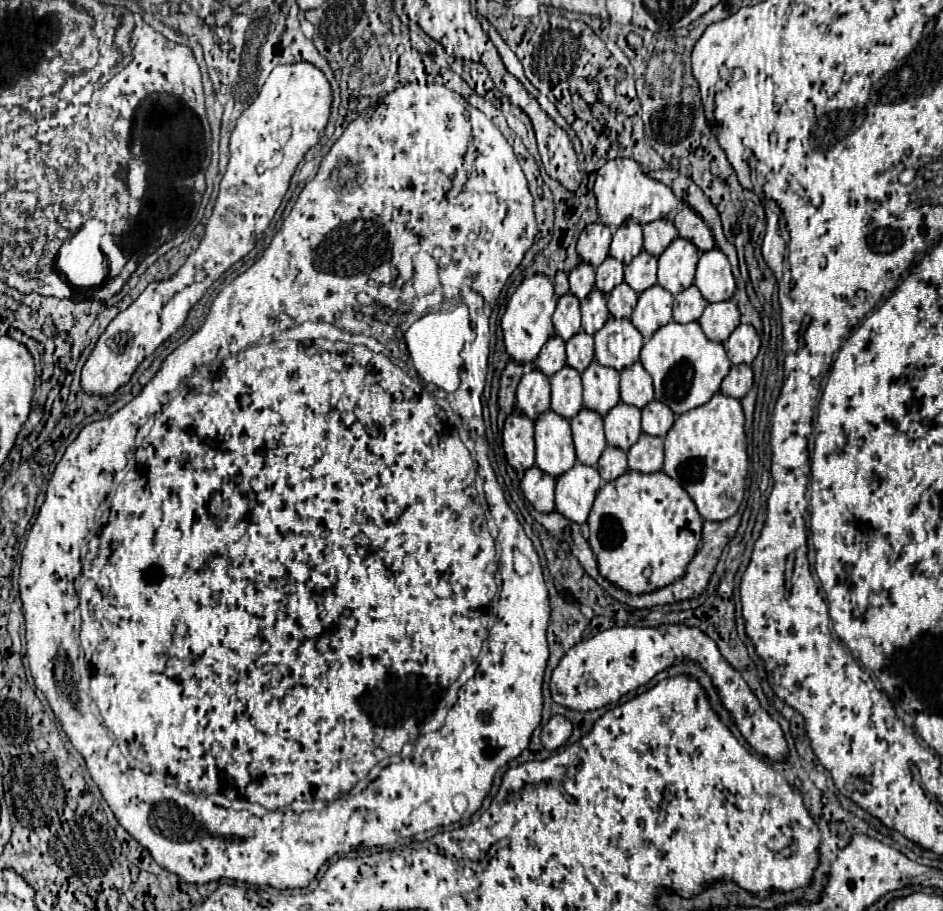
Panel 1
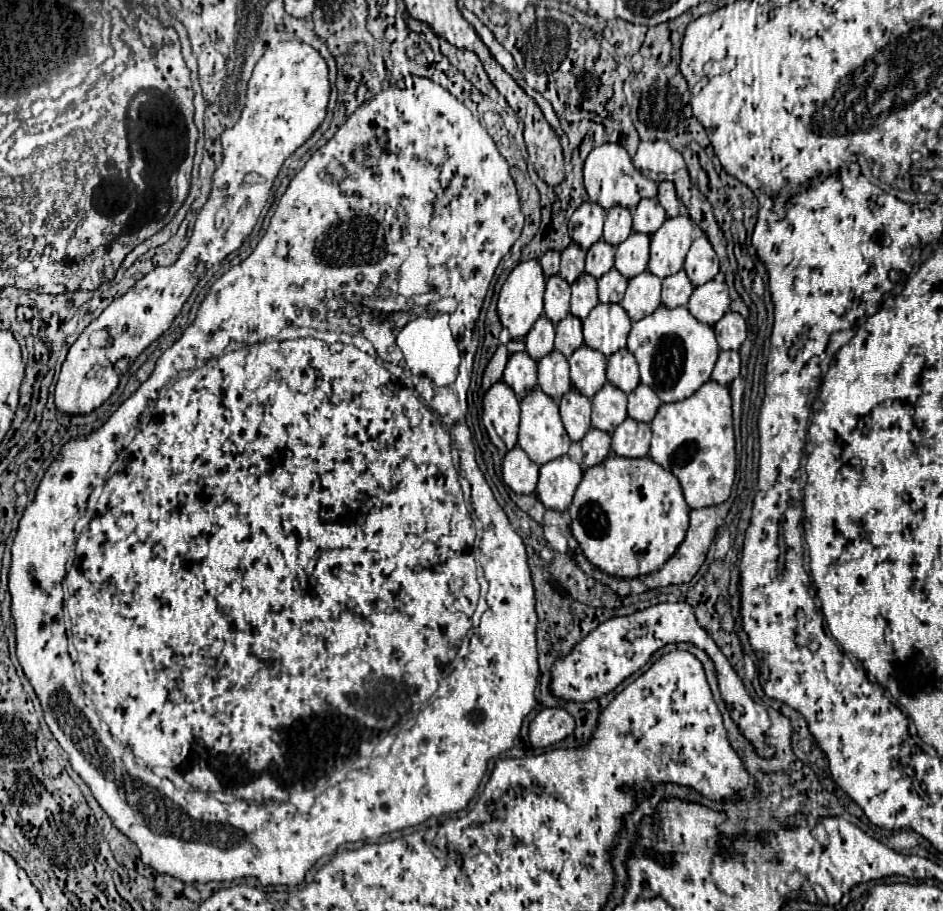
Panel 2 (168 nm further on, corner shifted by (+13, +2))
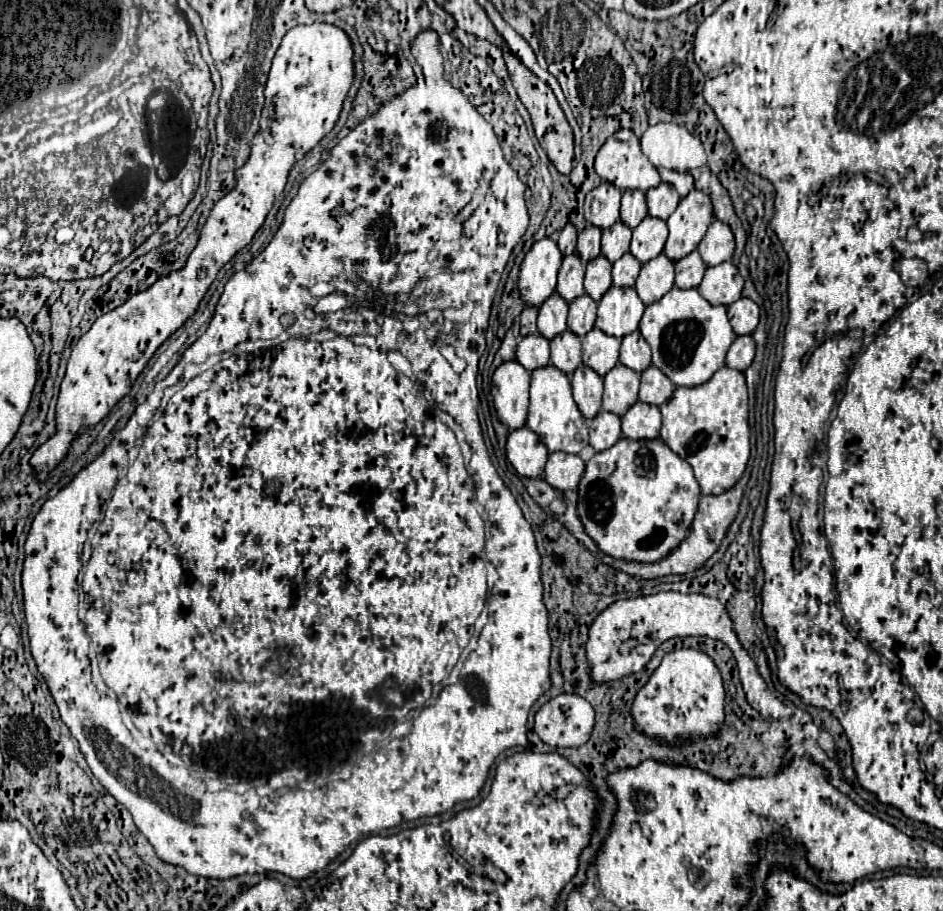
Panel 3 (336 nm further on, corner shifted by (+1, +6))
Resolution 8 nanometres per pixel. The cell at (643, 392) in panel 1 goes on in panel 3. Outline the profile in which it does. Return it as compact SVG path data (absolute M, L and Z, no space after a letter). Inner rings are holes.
M633 331L633 333L629 333L629 335L623 337L619 363L631 367L637 373L645 371L651 365L651 349L649 349L649 343L641 337L639 331Z

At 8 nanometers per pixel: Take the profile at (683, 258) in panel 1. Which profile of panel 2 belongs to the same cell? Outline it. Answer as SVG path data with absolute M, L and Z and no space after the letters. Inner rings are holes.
M687 215L667 219L659 231L651 235L651 259L647 271L659 279L681 271L685 255L691 247L691 229L693 221Z

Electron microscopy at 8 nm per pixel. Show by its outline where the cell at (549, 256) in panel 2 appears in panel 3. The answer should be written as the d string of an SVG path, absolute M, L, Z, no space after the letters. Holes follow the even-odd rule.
M567 223L567 225L563 227L557 243L559 243L559 249L561 249L563 255L573 253L573 251L575 251L575 243L577 243L577 229L575 229L575 225Z

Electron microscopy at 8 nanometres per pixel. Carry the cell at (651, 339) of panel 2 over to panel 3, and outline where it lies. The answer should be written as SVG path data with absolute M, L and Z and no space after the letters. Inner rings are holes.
M673 287L661 299L647 305L643 313L643 337L653 349L653 365L659 367L677 387L695 387L713 377L725 365L725 353L735 333L727 319L725 305L711 305L697 289Z

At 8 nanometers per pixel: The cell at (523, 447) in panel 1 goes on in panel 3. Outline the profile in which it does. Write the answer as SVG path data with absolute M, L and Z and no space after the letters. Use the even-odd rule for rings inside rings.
M519 361L501 363L491 379L491 395L501 423L509 429L525 425L531 373Z

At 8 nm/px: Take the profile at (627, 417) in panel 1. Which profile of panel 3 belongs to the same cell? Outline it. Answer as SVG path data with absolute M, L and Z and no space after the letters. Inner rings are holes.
M617 363L607 375L605 375L605 393L603 393L603 409L623 415L635 401L639 391L639 375Z

